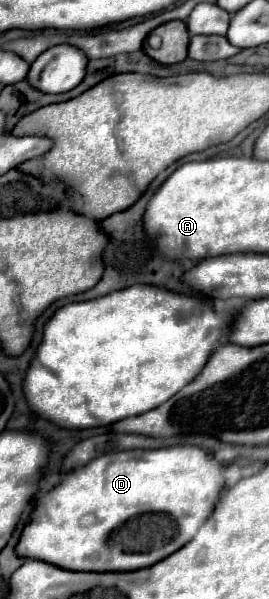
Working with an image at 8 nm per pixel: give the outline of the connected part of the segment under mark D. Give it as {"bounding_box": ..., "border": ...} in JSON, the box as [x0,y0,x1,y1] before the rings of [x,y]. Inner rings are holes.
{"bounding_box":[16,445,228,571],"border":[[[172,445],[172,447],[162,447],[162,449],[132,449],[132,451],[120,451],[120,453],[108,453],[102,457],[92,459],[88,465],[78,467],[76,471],[68,473],[62,483],[58,483],[36,507],[36,511],[32,513],[30,521],[26,523],[22,537],[16,545],[16,553],[22,557],[30,557],[30,559],[42,559],[48,563],[54,563],[62,569],[70,569],[70,571],[136,571],[142,567],[150,567],[156,561],[162,561],[164,557],[172,555],[174,551],[178,551],[180,547],[184,547],[200,529],[200,525],[204,525],[204,521],[210,517],[220,493],[226,487],[226,471],[228,465],[216,461],[214,453],[210,449],[204,449],[200,445]]]}

